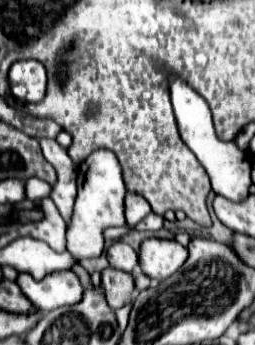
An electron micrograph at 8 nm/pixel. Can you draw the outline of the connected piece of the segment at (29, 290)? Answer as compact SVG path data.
M70 270L52 272L42 280L34 280L30 274L22 272L18 274L16 284L24 292L24 296L42 312L76 304L82 300L82 292L84 292L78 276Z

